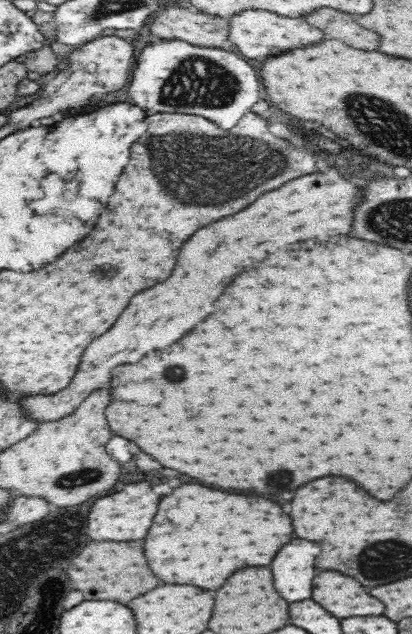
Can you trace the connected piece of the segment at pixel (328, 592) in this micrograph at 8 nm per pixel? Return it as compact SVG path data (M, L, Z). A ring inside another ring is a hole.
M319 572L313 578L311 598L335 618L383 614L383 604L377 598L369 596L359 582L339 572Z

